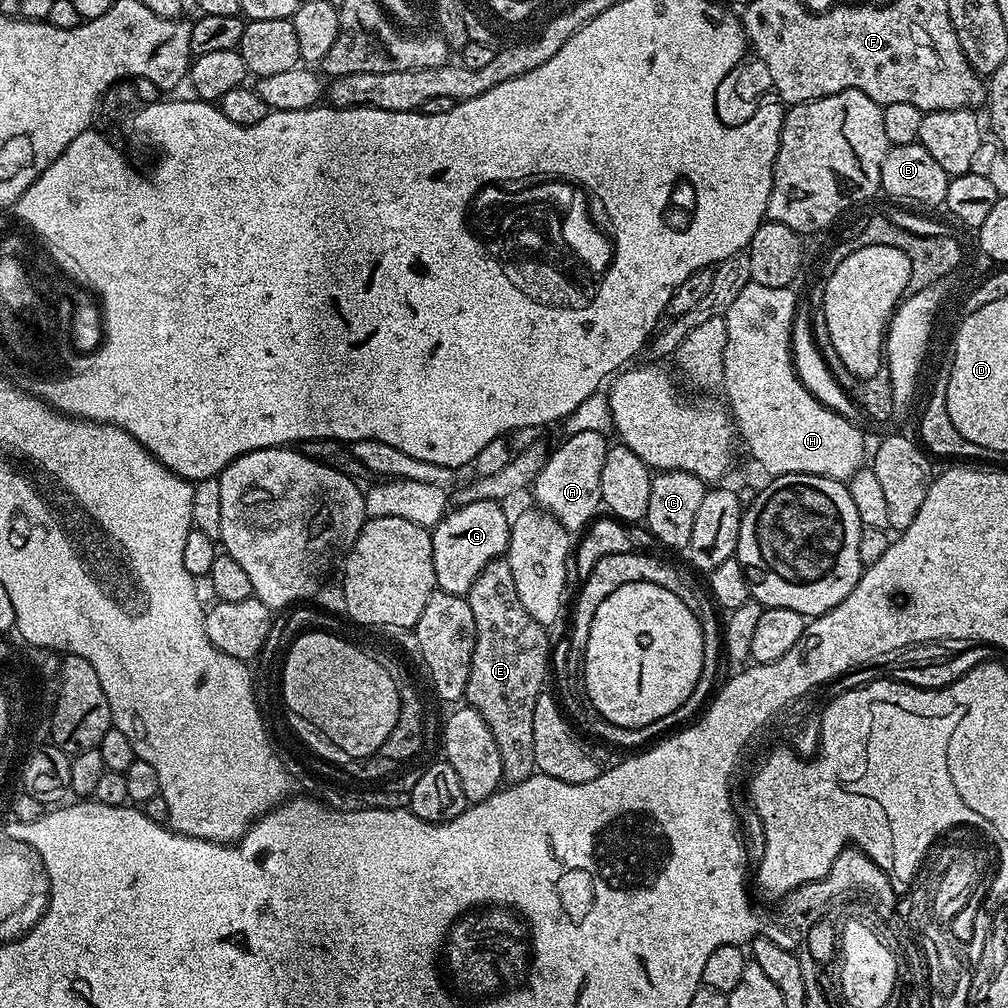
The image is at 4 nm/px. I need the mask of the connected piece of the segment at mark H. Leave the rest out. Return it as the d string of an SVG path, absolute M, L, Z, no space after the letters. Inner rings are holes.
M749 283L725 312L727 322L726 354L723 356L723 392L737 433L746 442L753 458L768 472L769 477L788 473L806 473L849 481L864 460L864 436L857 423L832 412L810 394L796 374L791 355L793 318L798 297L791 287L768 287Z

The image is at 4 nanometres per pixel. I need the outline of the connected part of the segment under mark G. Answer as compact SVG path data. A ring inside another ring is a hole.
M495 500L470 502L453 507L431 529L434 574L437 589L446 594L467 597L470 586L492 560L507 553L508 539L512 533L510 516L504 513L505 505Z

